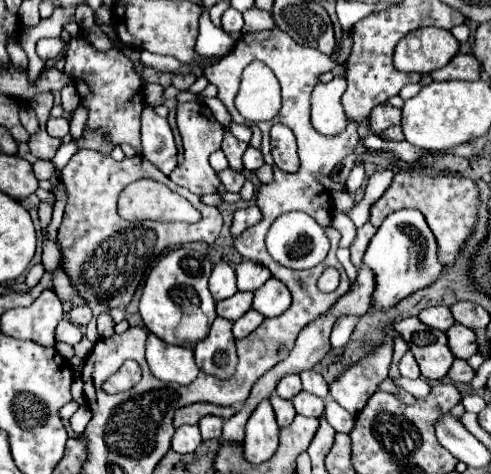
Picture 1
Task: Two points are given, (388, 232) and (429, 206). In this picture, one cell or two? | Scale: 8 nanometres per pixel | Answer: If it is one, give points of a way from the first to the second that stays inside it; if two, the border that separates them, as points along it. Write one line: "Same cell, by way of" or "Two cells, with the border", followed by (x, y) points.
Two cells, with the border (377, 229), (382, 225), (384, 218), (388, 214), (402, 208), (417, 208), (424, 215), (430, 230), (432, 230), (436, 237), (439, 261), (443, 265)

